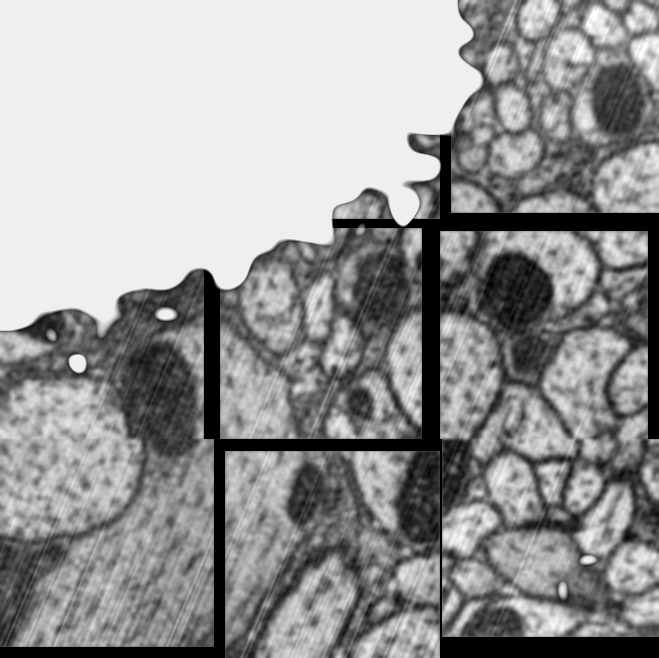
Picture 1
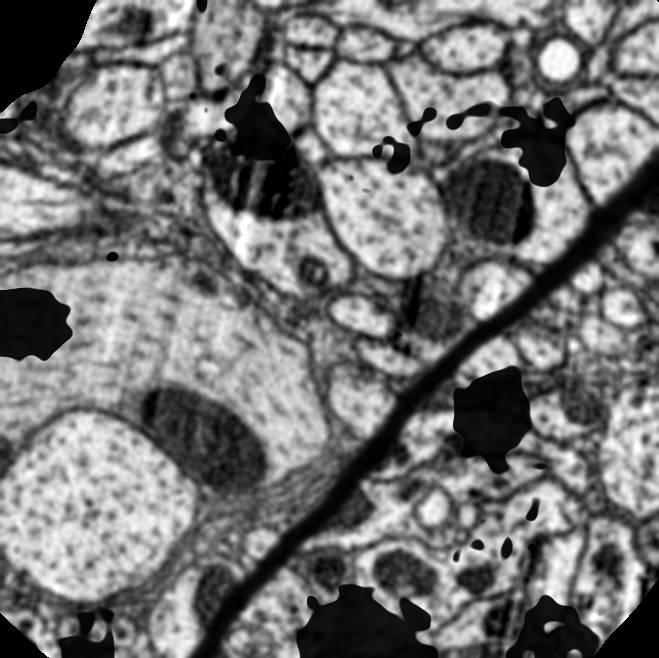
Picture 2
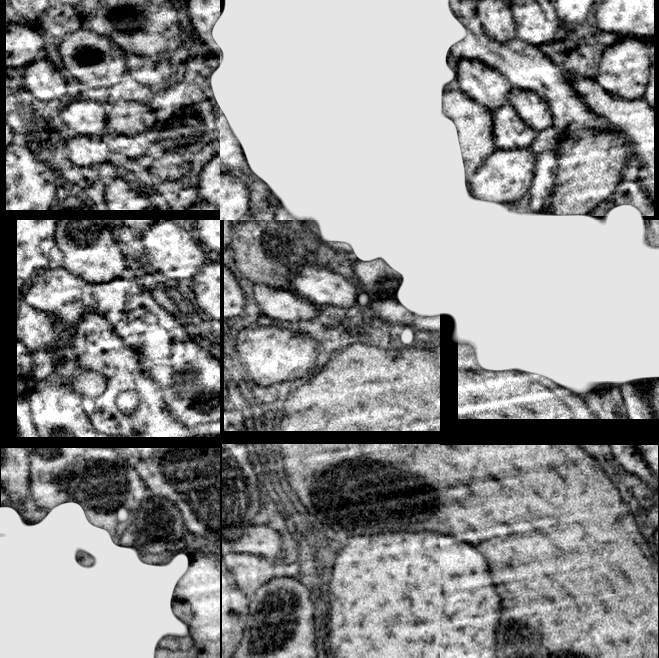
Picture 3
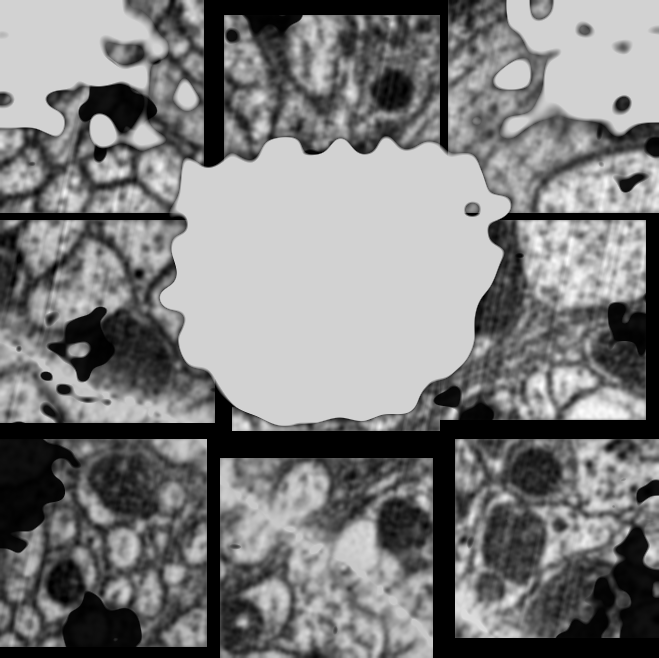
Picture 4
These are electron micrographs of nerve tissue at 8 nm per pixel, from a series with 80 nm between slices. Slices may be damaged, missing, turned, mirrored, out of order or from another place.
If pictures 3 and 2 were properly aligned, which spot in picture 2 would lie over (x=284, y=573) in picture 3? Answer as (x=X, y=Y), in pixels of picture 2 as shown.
(x=235, y=562)

